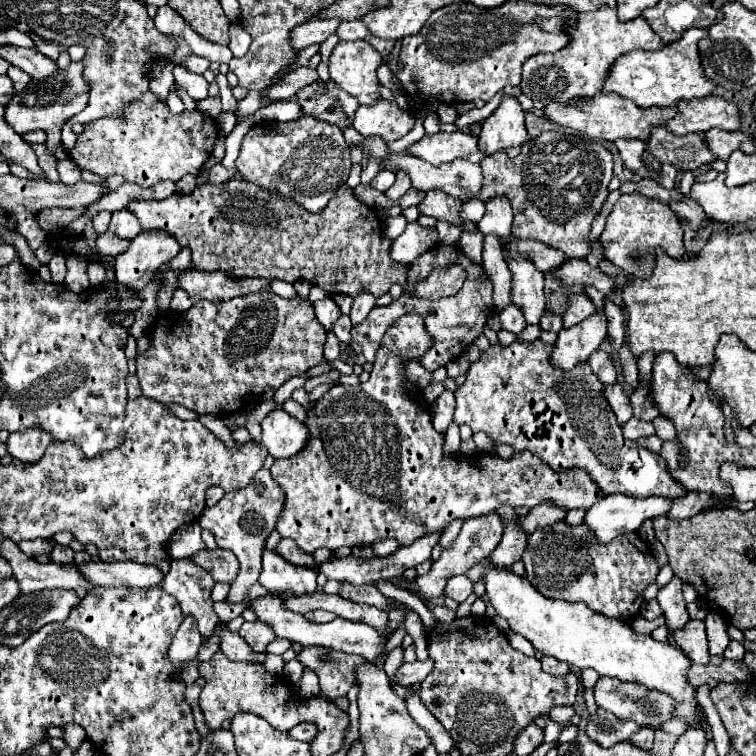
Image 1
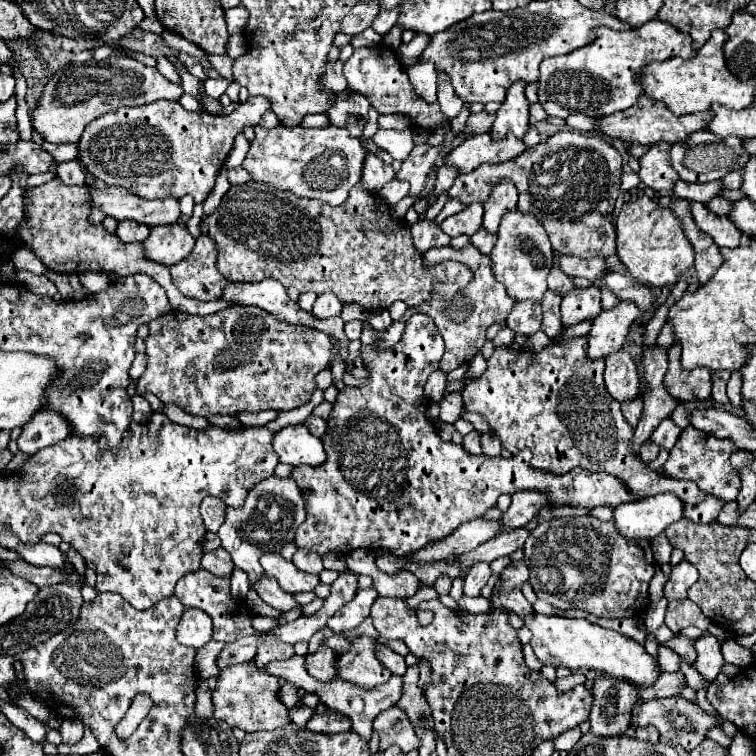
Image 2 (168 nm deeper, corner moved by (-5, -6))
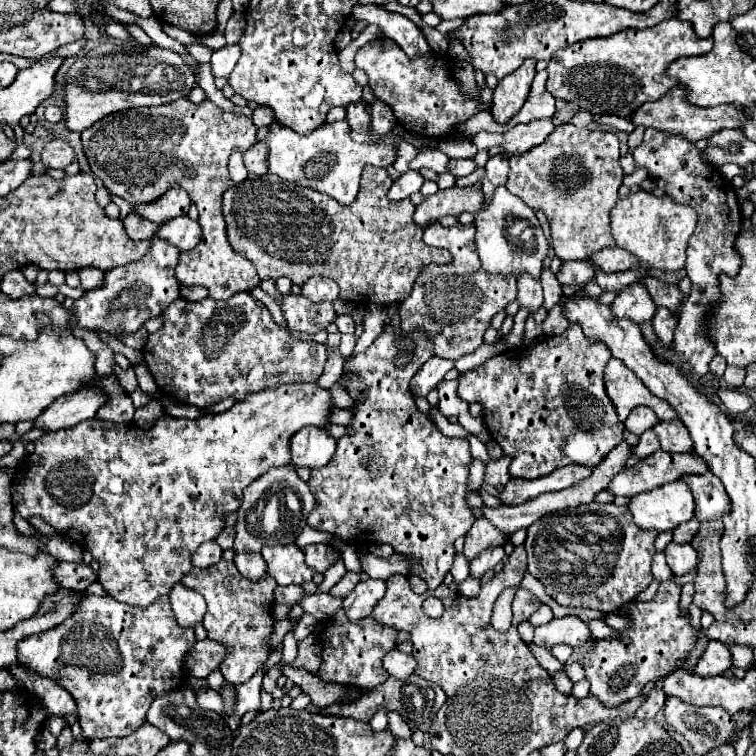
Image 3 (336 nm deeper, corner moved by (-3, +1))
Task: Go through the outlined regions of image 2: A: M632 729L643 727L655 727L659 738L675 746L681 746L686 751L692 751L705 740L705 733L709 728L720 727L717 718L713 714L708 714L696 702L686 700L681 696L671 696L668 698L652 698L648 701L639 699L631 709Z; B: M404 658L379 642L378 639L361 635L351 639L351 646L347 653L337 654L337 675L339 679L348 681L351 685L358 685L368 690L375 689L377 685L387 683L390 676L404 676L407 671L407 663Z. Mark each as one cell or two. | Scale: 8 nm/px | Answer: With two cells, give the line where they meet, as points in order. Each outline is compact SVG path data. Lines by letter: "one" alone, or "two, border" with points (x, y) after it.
A: one
B: two, border (377, 639), (374, 642), (375, 657), (392, 675)

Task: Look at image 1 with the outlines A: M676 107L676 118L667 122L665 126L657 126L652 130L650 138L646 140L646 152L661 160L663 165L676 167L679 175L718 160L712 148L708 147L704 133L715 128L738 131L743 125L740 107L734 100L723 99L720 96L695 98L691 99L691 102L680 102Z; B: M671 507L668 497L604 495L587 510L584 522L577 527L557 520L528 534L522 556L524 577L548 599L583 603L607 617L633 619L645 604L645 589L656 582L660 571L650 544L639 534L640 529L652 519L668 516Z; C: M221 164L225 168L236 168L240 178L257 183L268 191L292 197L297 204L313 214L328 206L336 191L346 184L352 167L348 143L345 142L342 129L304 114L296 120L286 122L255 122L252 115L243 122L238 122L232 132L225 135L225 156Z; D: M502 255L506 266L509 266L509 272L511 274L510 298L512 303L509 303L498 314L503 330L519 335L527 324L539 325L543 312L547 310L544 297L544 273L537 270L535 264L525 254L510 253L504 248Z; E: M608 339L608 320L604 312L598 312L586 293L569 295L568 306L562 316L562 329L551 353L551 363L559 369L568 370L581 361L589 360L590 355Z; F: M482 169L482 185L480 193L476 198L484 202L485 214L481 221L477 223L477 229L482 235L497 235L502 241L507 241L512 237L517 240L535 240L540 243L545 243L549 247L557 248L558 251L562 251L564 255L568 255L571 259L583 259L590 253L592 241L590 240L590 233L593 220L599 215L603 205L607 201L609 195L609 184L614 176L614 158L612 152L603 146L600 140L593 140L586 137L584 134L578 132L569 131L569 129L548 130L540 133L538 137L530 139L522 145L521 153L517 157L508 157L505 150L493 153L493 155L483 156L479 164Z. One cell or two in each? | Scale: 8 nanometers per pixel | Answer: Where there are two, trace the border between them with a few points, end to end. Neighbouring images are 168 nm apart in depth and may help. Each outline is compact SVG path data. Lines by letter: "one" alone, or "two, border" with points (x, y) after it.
A: two, border (663, 126), (675, 134), (686, 134), (693, 131), (701, 131), (703, 133)
B: two, border (584, 521), (601, 542), (608, 542), (623, 533), (638, 533)
C: two, border (256, 122), (241, 141), (239, 152), (234, 160), (236, 167)
D: two, border (512, 302), (521, 309), (524, 319), (528, 323)
E: two, border (597, 312), (576, 322), (569, 328), (562, 328)
F: two, border (484, 202), (495, 194), (503, 194), (508, 199), (512, 215), (510, 224), (511, 236)

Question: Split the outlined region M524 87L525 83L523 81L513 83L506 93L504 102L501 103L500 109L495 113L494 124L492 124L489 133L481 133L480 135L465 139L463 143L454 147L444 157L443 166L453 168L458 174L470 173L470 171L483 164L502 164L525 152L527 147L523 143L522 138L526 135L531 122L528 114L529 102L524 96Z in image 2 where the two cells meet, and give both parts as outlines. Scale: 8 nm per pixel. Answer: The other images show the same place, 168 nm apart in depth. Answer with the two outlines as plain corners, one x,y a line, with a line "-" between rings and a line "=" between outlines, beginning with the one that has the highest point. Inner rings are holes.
517,81
509,87
504,102
495,113
494,124
489,131
494,141
503,141
509,135
522,140
526,135
531,122
524,87
523,81
=
481,133
469,139
465,139
457,147
444,157
443,166
453,168
458,174
470,173
473,169
483,164
498,165
505,161
510,161
514,157
518,157
520,153
525,152
526,145
521,139
517,139
511,135
507,136
503,141
494,141
490,133

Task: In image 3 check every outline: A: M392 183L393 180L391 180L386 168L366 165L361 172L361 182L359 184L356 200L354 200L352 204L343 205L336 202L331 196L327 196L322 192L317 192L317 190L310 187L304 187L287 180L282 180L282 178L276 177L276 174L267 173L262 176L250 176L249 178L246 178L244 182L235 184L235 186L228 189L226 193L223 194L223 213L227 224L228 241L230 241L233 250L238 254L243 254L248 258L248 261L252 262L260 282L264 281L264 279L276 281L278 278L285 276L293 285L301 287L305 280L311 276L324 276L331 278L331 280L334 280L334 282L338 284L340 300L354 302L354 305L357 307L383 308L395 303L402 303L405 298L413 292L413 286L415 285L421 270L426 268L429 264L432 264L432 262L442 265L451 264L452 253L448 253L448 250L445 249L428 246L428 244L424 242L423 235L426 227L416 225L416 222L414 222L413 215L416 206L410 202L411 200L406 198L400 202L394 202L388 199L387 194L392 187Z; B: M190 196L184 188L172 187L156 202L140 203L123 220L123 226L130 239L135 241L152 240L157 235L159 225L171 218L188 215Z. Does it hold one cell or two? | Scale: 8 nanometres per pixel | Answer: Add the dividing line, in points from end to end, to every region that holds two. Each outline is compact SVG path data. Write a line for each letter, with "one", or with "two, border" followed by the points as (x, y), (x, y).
A: one
B: two, border (132, 211), (139, 213), (150, 221), (154, 221), (158, 225)

